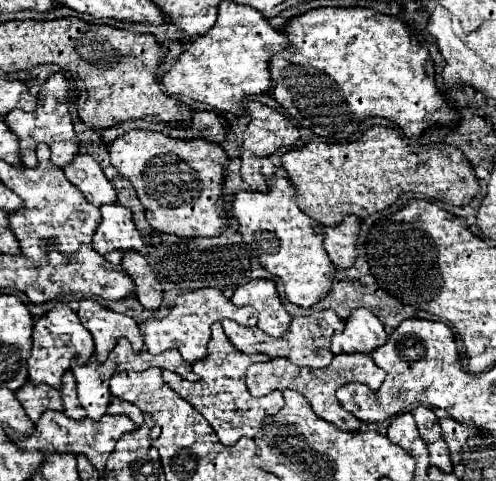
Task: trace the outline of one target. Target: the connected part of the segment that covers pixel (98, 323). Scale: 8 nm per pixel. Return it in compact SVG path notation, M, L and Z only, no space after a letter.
M91 298L79 300L77 316L95 340L97 360L105 360L105 356L113 350L117 338L121 336L127 338L133 344L133 348L137 348L137 352L143 350L143 336L133 318L113 312Z

